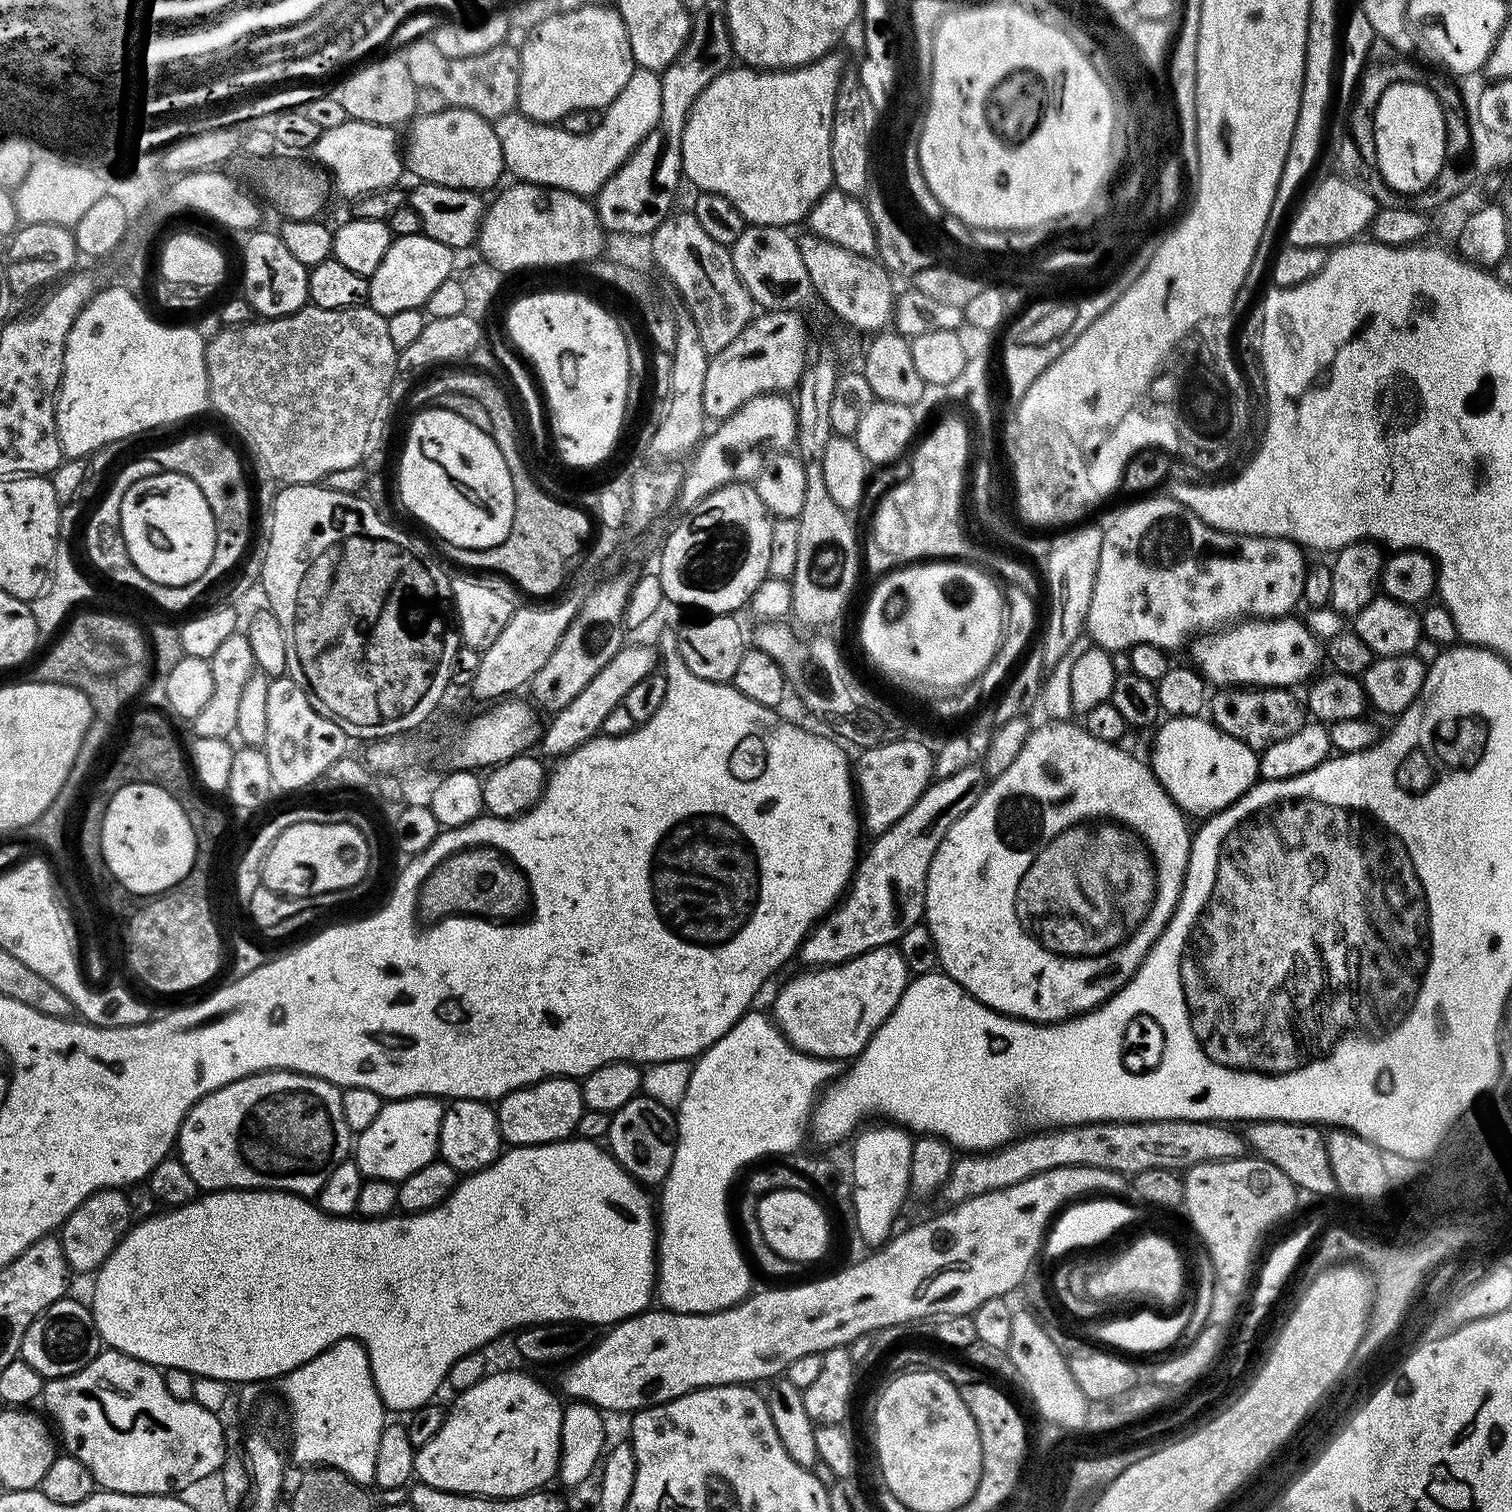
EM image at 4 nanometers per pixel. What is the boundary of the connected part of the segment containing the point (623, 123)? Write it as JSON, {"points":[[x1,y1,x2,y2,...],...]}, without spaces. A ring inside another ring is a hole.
{"points":[[639,66,633,67,630,74,630,82,614,98,614,102,603,109,600,117,600,125,586,134,570,134,561,126,540,124,537,120,531,120,520,111,508,112,505,116,499,116,494,121,494,127,498,134,498,146,502,146,502,158,505,169,513,172,517,181,525,184,545,184,548,188,561,188,567,192,573,192,576,196,585,198,595,197,600,187,612,177,618,169,625,164,634,149,640,145,654,130,654,126,660,121,662,114,662,82,660,73,651,72]]}

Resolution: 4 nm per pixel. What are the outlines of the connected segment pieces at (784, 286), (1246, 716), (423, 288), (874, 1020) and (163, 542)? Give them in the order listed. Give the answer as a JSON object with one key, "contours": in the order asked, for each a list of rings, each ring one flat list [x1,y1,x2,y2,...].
{"contours":[[[753,224,745,227,738,242,730,245,734,270,738,270,738,278,742,278,746,290,750,290,753,305,760,307,761,304,761,309,773,312,791,312,799,309,801,307,799,304,806,303,808,296,813,295,812,279,810,274,806,274,806,262,802,258,797,237,795,235,792,237,790,233,788,228]],[[1233,686,1213,691,1210,696,1210,719,1217,728,1238,738,1246,746,1263,750,1290,738,1306,723,1306,704,1290,688,1245,688]],[[421,233,395,237,374,274,368,277,367,307,386,317,402,310,423,309,434,290,453,275,452,253,453,249]],[[887,944,841,964,800,970,776,992,770,1015,792,1047,819,1060,851,1061,890,1018,906,990,910,973,899,947]],[[157,470,150,478,142,478,126,490,122,498,122,510,120,511,120,529,122,538,126,542,126,550,150,578,150,582,161,584,167,588,181,588,206,574,206,566,210,566,210,558,214,558,214,546,216,545,216,518,203,497,202,490,194,484,188,476,180,473]]]}

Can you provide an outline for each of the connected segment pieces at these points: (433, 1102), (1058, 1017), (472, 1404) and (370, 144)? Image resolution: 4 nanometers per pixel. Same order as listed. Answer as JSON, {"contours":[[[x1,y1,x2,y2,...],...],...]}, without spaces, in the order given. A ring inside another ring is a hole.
{"contours":[[[407,1096,405,1100,385,1102,378,1118,354,1140,354,1159,364,1177,399,1182,437,1159,444,1110,445,1105,435,1096]],[[1044,722,1041,728,1033,727,1029,731,1018,758,1014,758,1014,762,1010,762,1010,766,1006,766,1004,773,995,777,984,789,984,793,980,795,978,802,974,802,974,806,970,806,970,810,966,810,966,814,962,814,962,818,958,818,958,822,954,822,954,826,950,826,950,830,946,830,938,850,934,850,934,862,930,862,930,870,926,874,923,923,927,924,930,934,934,936,934,946,938,948,938,958,940,959,939,967,950,979,958,982,958,986,962,986,975,1000,982,1002,987,1008,1001,1012,1003,1016,1015,1016,1018,1020,1031,1020,1034,1024,1051,1024,1079,1016,1082,1012,1091,1012,1099,1004,1106,1003,1115,992,1119,992,1127,984,1129,978,1135,974,1136,969,1143,962,1144,955,1152,948,1153,942,1162,934,1162,930,1168,924,1168,919,1174,914,1176,903,1180,900,1180,891,1184,885,1184,875,1192,849,1193,833,1190,828,1188,832,1187,822,1189,823,1189,821,1186,819,1185,813,1181,812,1179,806,1172,801,1170,794,1166,794,1166,790,1158,782,1158,778,1153,774,1151,767,1145,761,1143,764,1138,757,1123,752,1119,743,1102,742,1091,736,1079,723,1072,723]],[[489,1371,478,1386,470,1386,470,1390,455,1397,456,1401,452,1409,447,1409,438,1434,415,1449,415,1479,438,1490,461,1492,467,1496,497,1496,500,1500,541,1491,554,1480,560,1466,564,1408,556,1401,557,1393,553,1392,542,1381,524,1372]],[[344,120,342,126,325,128,310,149,313,161,330,177,335,191,345,196,345,201,370,192,380,192,399,185,400,175,405,175,406,164,402,159,402,144,396,141,395,127,387,128,361,120]]]}

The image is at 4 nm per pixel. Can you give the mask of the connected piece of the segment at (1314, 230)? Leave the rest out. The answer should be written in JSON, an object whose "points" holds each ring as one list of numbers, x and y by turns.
{"points":[[1328,174,1325,180,1318,181,1305,194,1300,209,1298,204,1295,211,1291,213,1293,216,1288,224,1287,243,1328,250,1333,246,1355,241,1361,234,1367,233,1376,216,1378,203,1364,188,1367,187,1335,174]]}

